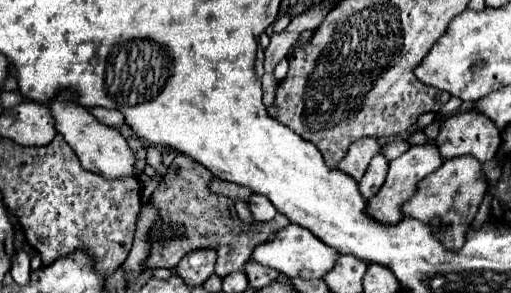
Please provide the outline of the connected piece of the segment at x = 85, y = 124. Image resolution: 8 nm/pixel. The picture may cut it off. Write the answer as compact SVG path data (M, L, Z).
M69 94L55 98L49 108L53 110L55 116L55 126L57 132L63 134L63 138L67 140L67 144L75 150L81 166L89 172L95 172L107 180L121 180L127 176L139 176L141 172L135 168L135 152L127 146L127 140L111 126L99 124L89 112L87 108L69 102Z

